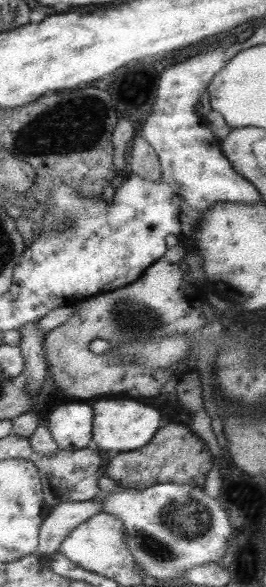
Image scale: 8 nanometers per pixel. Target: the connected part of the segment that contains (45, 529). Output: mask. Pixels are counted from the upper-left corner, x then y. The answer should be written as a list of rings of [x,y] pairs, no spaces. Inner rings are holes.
[[[96,499],[84,502],[60,502],[47,510],[39,528],[37,553],[49,556],[58,550],[70,531],[101,512],[102,505]]]

